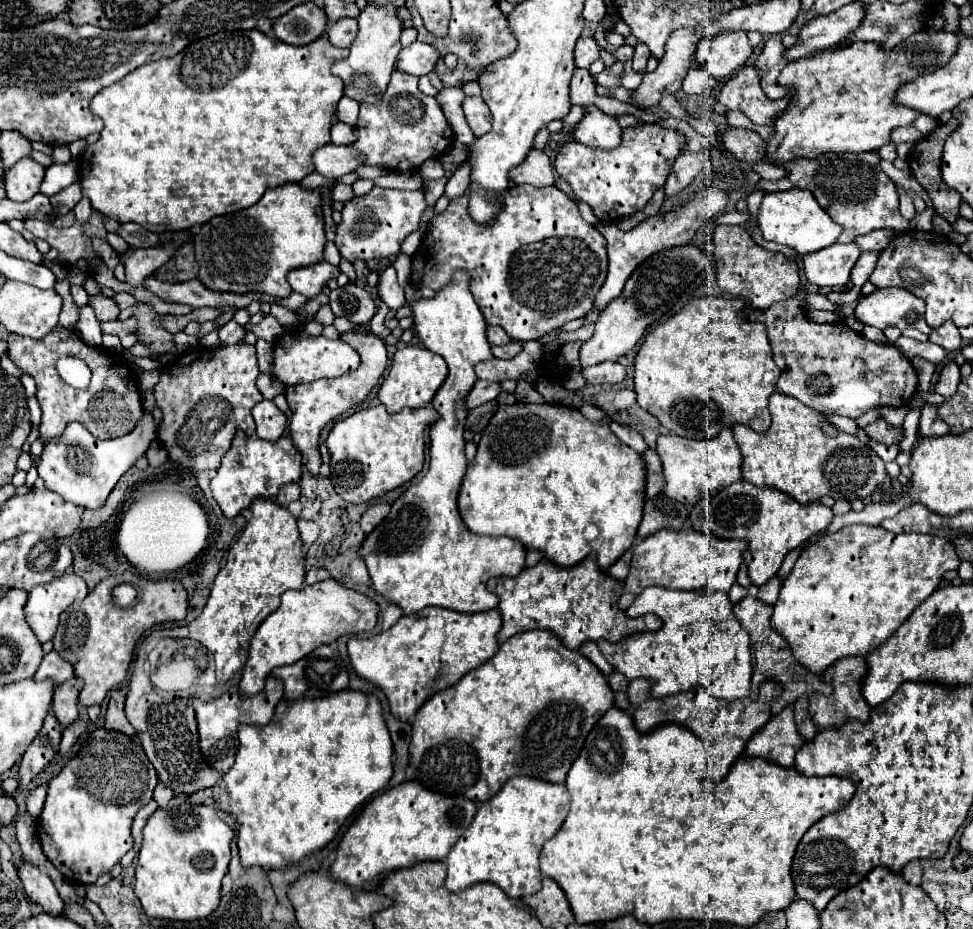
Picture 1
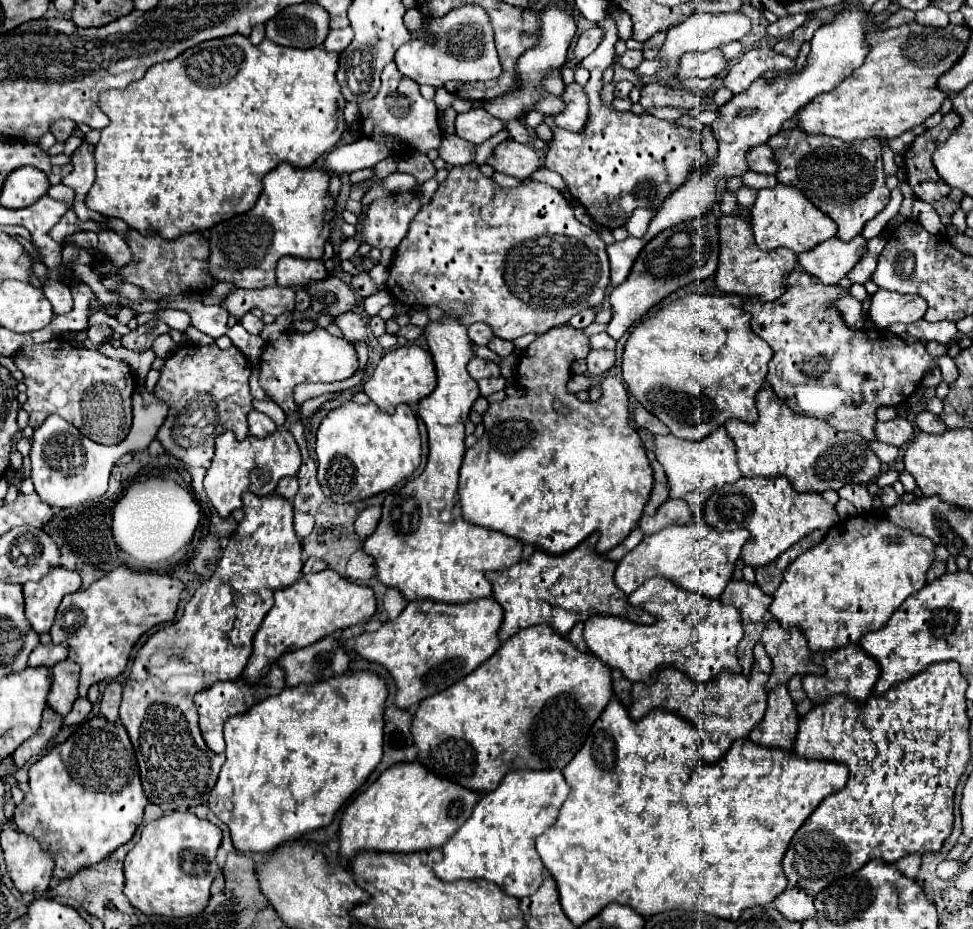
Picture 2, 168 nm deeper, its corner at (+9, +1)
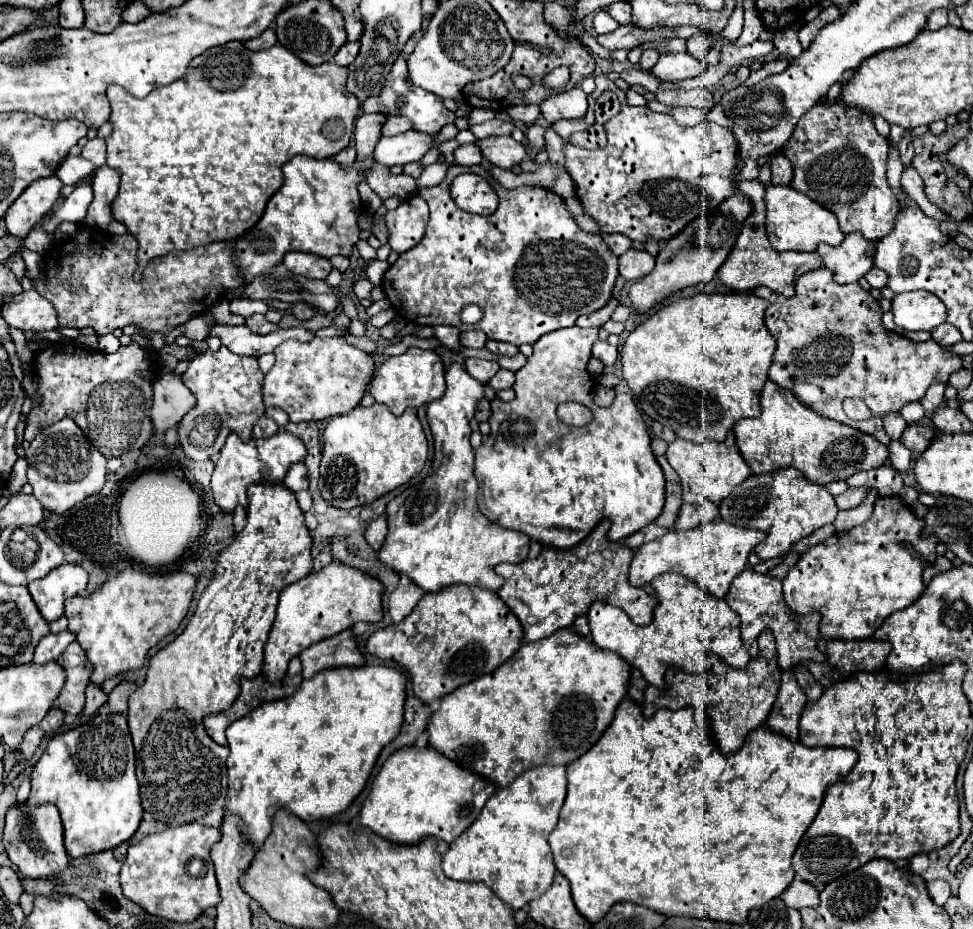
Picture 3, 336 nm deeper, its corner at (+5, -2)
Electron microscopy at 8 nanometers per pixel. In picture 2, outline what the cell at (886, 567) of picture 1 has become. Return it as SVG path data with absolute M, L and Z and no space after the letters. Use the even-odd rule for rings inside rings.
M872 514L842 520L828 530L826 538L818 546L806 550L788 566L768 610L782 628L800 628L812 652L828 652L846 644L856 644L864 632L880 630L900 604L926 584L926 572L936 560L934 550L936 546L928 538L886 524L884 518Z

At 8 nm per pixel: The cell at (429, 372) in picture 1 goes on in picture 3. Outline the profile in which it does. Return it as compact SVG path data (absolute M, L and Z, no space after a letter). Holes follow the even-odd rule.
M410 347L406 353L402 353L398 357L388 357L376 369L376 375L368 387L372 397L378 403L388 405L388 409L396 417L400 417L404 413L404 409L408 409L408 407L422 407L422 405L428 405L428 403L440 399L444 389L446 389L446 385L444 385L442 359L434 351L424 351L418 347Z

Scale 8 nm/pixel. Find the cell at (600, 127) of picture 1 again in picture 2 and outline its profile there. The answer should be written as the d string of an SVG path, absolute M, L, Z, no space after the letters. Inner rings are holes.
M578 82L568 84L562 94L562 100L566 102L566 108L564 108L564 112L554 116L556 126L566 128L570 132L582 132L586 128L588 114L590 114L588 96L584 92L584 86L580 86Z

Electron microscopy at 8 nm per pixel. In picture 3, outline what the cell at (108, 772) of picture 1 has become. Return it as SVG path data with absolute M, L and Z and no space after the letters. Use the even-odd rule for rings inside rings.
M98 713L86 723L58 733L50 739L44 755L32 769L32 791L28 803L40 805L48 801L52 801L60 811L64 823L64 843L70 857L82 857L88 853L112 849L136 833L144 809L140 803L140 789L134 773L134 745L130 739L126 715Z

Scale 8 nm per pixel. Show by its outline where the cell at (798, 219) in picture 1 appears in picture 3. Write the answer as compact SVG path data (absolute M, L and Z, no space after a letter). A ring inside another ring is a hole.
M768 185L766 187L766 231L770 245L780 251L816 251L820 243L828 245L840 245L844 241L844 233L838 227L836 215L804 193L796 191L794 187L788 185Z

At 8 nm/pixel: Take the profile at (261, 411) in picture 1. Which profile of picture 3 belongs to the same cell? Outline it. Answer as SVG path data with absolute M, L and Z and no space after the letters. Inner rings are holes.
M260 417L256 423L254 423L254 437L272 437L274 433L278 431L278 425L274 419L270 417Z

